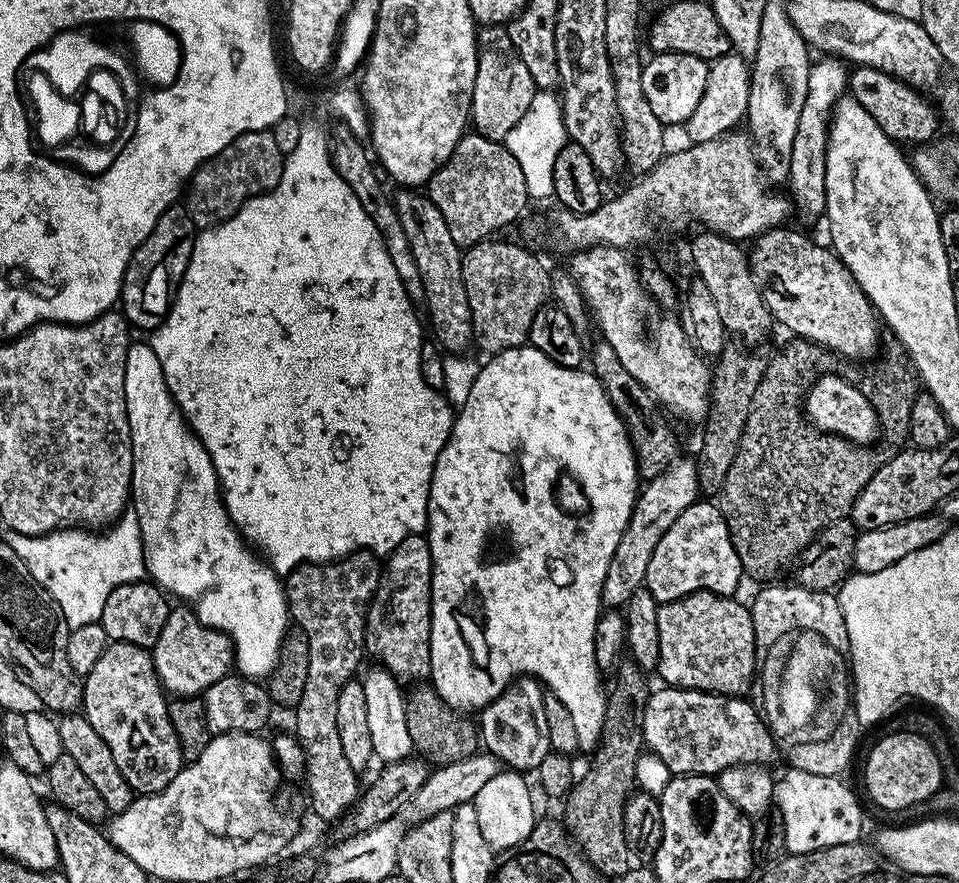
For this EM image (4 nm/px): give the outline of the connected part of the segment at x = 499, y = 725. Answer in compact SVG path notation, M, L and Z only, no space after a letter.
M522 676L513 680L512 684L500 695L494 698L479 713L478 719L478 736L482 741L483 747L491 755L500 761L505 769L515 770L521 774L528 774L536 770L539 763L552 751L550 746L550 734L546 727L546 708L544 706L545 689L540 681L532 679L531 676Z

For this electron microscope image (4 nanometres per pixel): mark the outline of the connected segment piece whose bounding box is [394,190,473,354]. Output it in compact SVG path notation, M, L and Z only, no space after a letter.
M400 190L400 193L395 193L394 203L398 222L402 222L402 230L406 230L406 242L410 242L410 254L414 254L422 278L435 343L448 354L467 353L468 344L470 348L473 339L470 302L466 302L466 286L462 282L462 249L454 242L450 226L446 226L446 218L442 218L442 210L438 210L423 191Z

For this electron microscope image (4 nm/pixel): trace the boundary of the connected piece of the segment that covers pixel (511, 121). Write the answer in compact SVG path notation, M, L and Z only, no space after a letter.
M484 26L476 34L476 53L478 54L478 74L474 78L474 98L470 124L480 135L491 140L504 141L506 134L522 122L534 94L538 90L526 62L510 42L507 31L500 26Z

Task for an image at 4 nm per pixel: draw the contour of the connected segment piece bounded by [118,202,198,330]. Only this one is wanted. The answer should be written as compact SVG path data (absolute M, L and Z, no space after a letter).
M177 202L164 211L158 222L154 222L154 230L150 230L142 246L134 250L126 266L118 301L124 319L133 329L155 330L168 317L180 280L186 274L197 235L197 226L190 218L187 207Z

